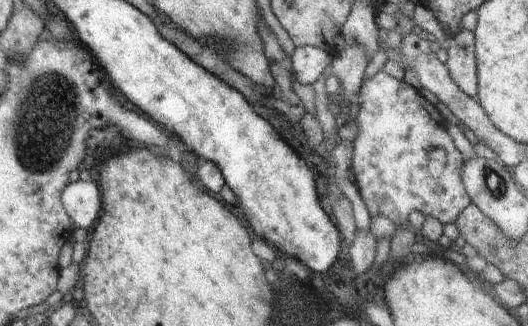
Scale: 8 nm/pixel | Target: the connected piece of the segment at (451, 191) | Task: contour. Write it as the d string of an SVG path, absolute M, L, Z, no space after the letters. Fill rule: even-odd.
M382 70L362 83L358 97L361 109L357 112L355 122L358 124L359 133L352 142L351 170L370 216L387 216L395 226L408 224L411 212L421 212L425 217L433 216L443 226L455 222L461 211L470 204L470 196L463 186L463 156L453 146L451 136L441 124L443 118L437 108L433 103L429 104L413 86L405 84L403 79L397 80ZM435 148L441 148L447 158L443 173L438 177L427 172L431 150Z

